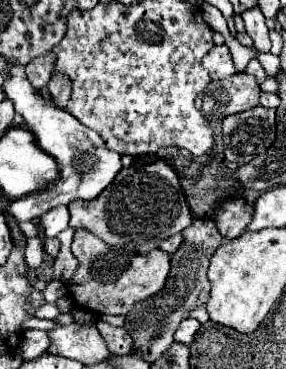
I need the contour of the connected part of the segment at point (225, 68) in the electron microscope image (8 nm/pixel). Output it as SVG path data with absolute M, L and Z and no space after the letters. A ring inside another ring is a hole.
M225 44L221 46L213 46L205 58L203 58L203 66L205 70L209 72L209 76L213 80L221 80L221 78L227 78L227 76L233 76L237 70L233 66L233 60L231 60L231 54L229 54L229 48Z

